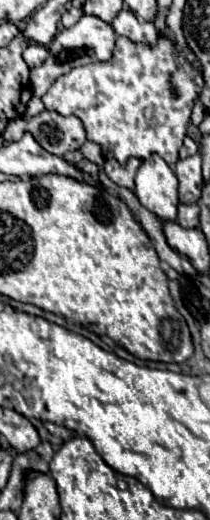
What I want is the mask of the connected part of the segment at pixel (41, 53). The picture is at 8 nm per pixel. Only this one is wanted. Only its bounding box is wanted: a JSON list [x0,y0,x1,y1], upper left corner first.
[23,45,49,67]

